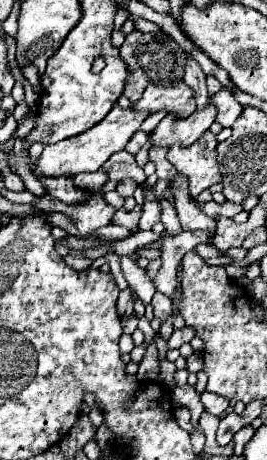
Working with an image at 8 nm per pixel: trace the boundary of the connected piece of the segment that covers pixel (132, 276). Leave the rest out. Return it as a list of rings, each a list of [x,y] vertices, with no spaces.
[[[121,256],[121,270],[125,280],[129,282],[129,286],[139,294],[139,298],[149,304],[153,294],[155,294],[155,286],[153,282],[147,278],[145,270],[137,266],[137,262],[131,256]]]

